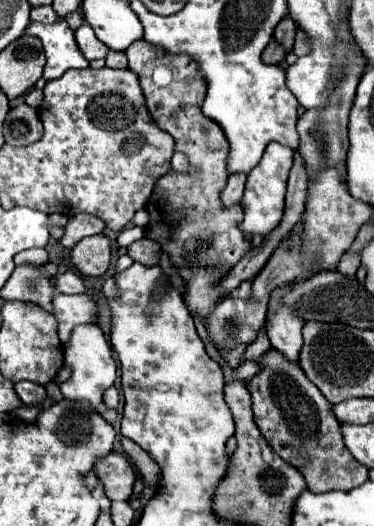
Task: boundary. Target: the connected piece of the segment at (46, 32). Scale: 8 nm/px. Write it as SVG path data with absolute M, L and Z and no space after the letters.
M58 19L56 23L38 23L32 21L26 27L26 35L34 35L42 41L46 51L46 67L44 67L44 79L56 79L66 69L84 69L88 67L86 57L82 57L76 41L74 31L66 25L64 19Z

